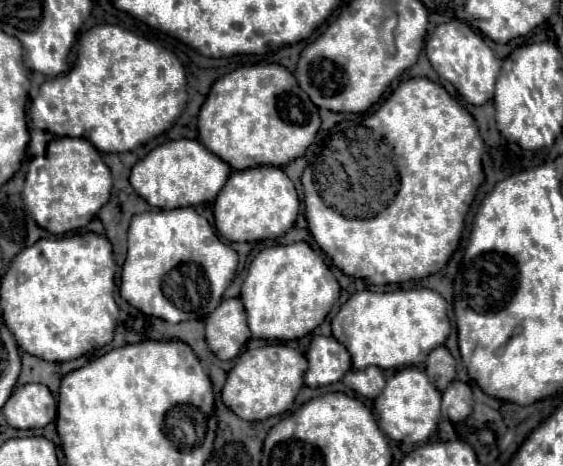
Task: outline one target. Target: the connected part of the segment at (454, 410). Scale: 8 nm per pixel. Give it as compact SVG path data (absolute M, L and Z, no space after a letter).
M453 381L445 391L443 391L443 405L441 405L441 413L443 417L447 417L449 421L457 423L469 417L471 413L471 403L473 403L473 395L471 395L471 387L463 381Z

